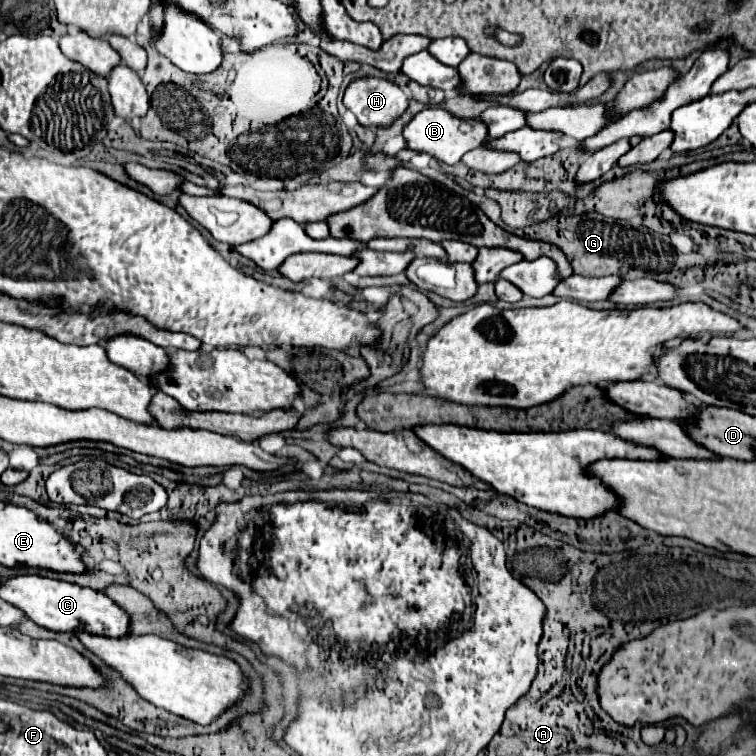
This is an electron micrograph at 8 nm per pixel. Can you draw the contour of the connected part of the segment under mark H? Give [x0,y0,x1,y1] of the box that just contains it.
[344,77,408,127]

